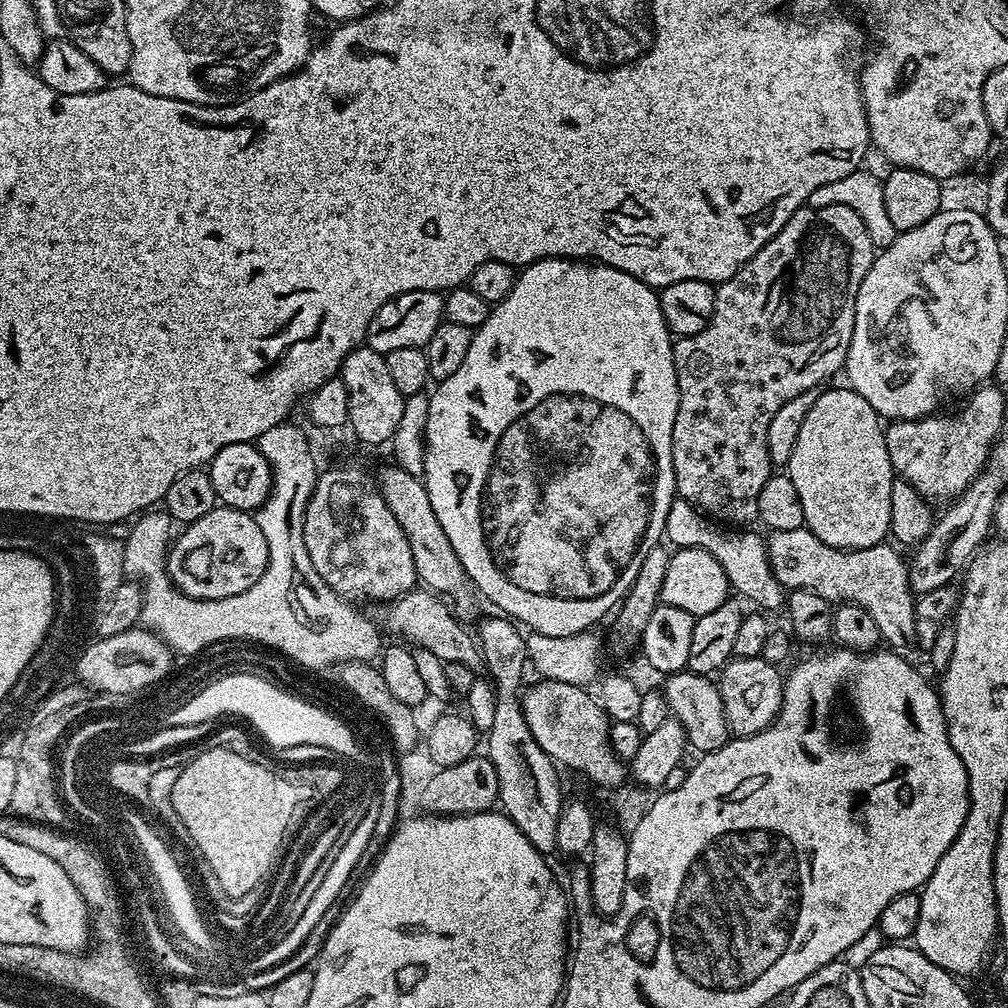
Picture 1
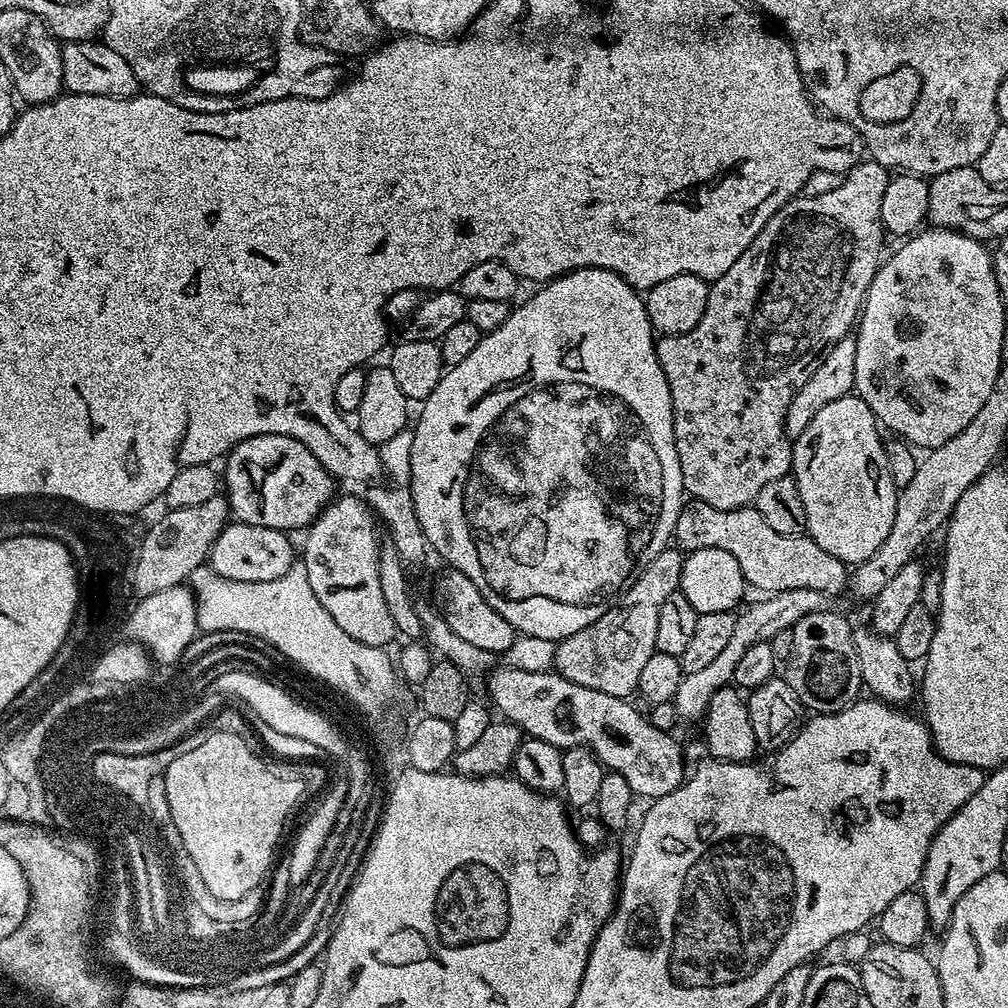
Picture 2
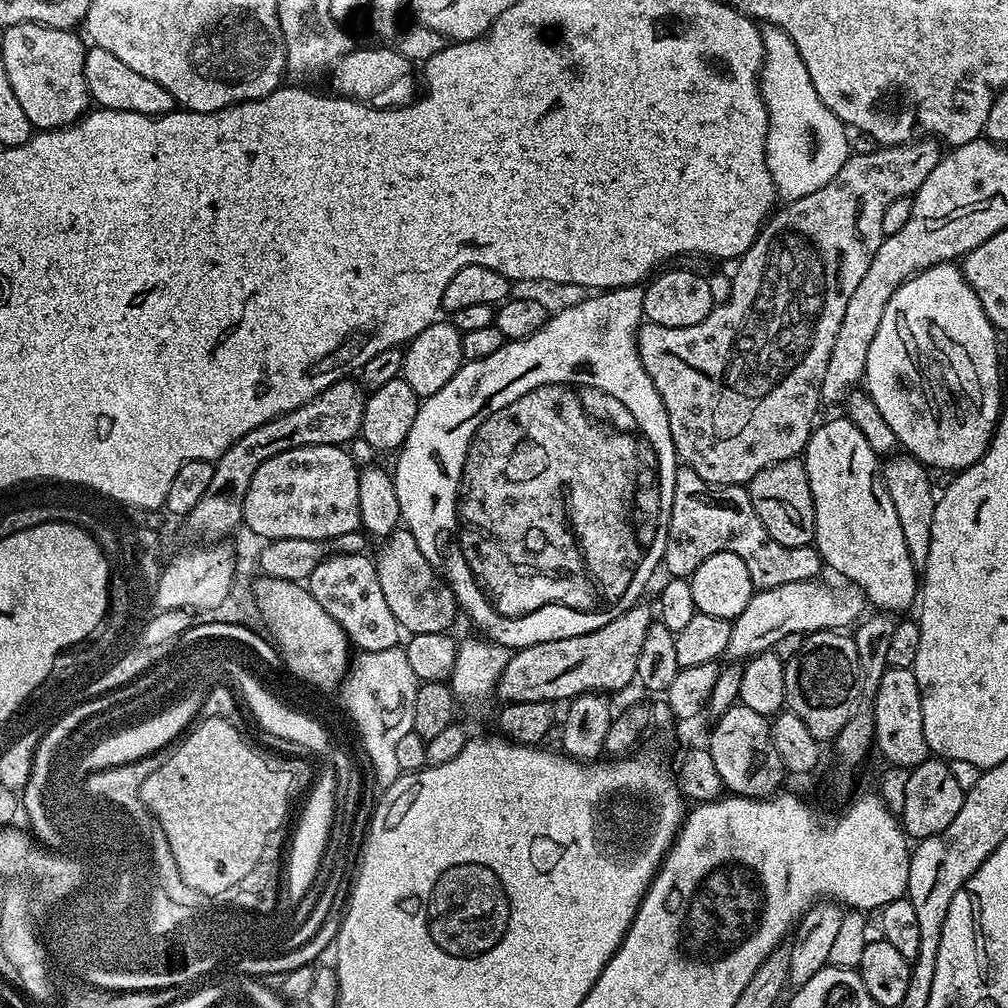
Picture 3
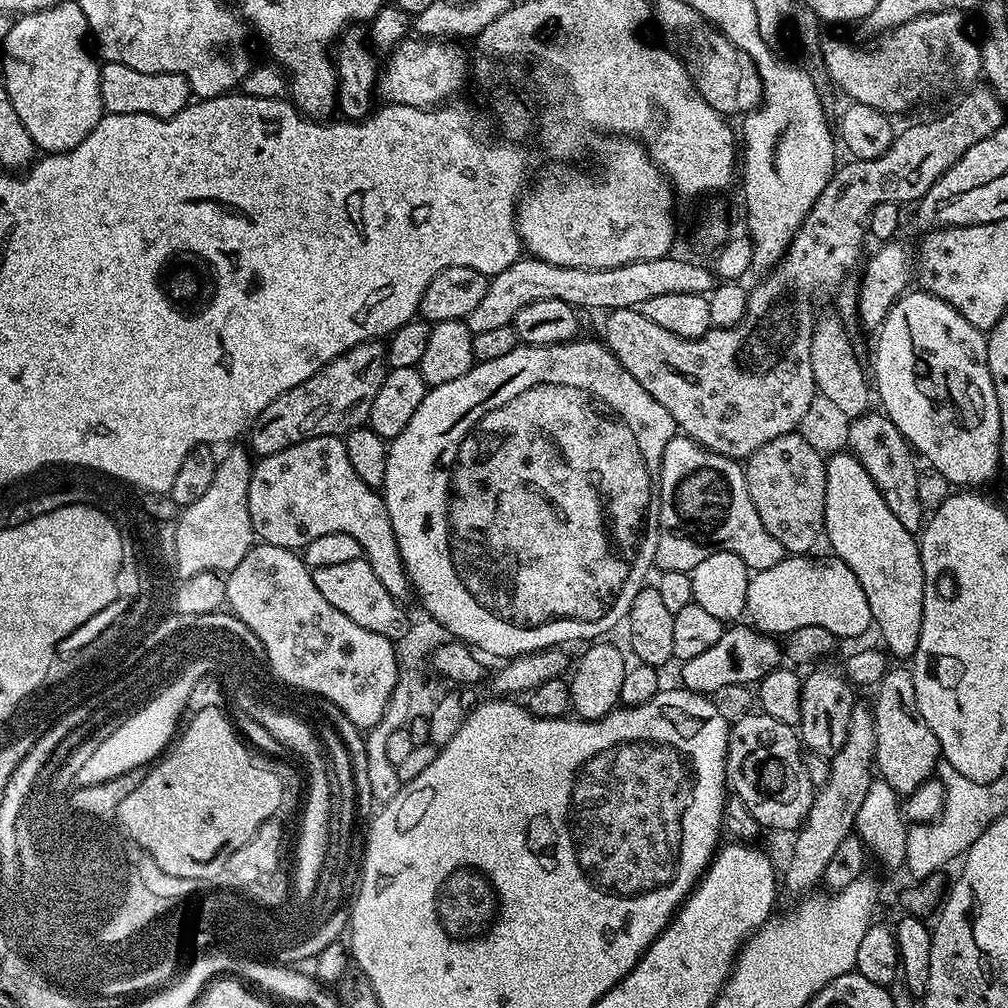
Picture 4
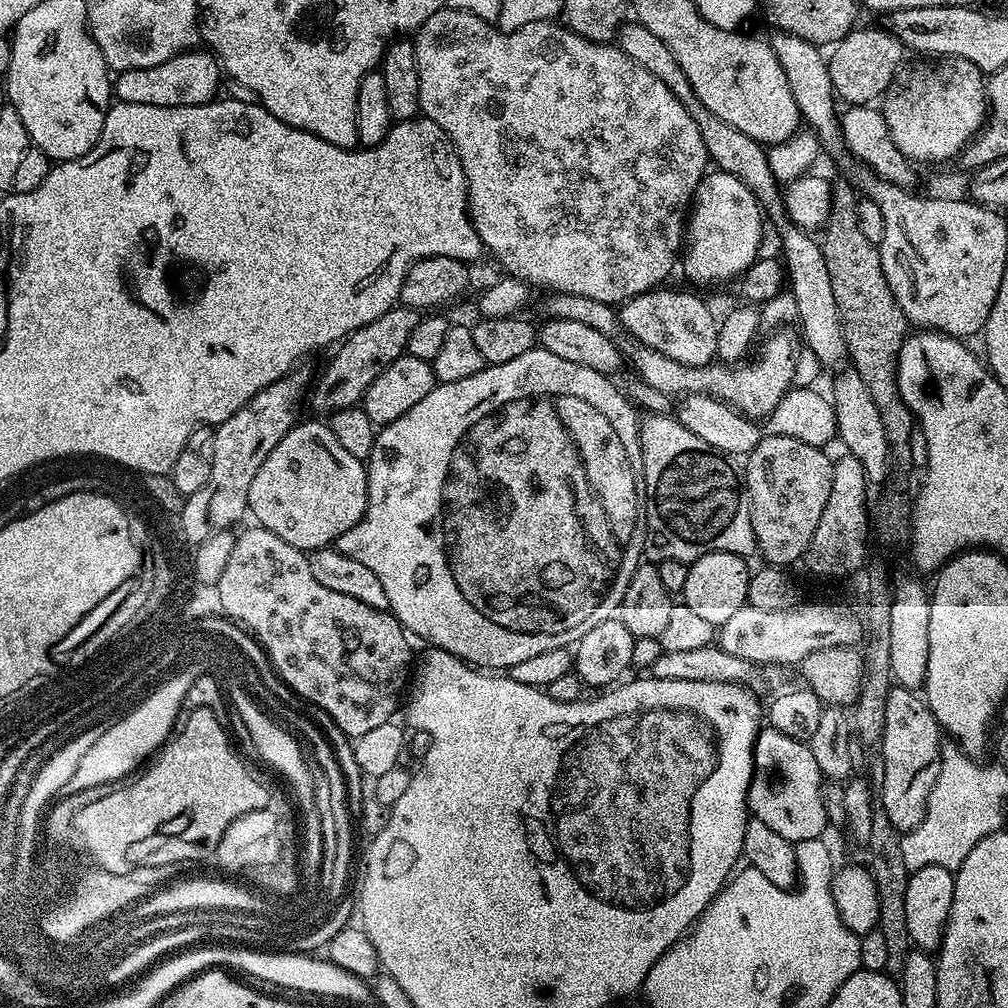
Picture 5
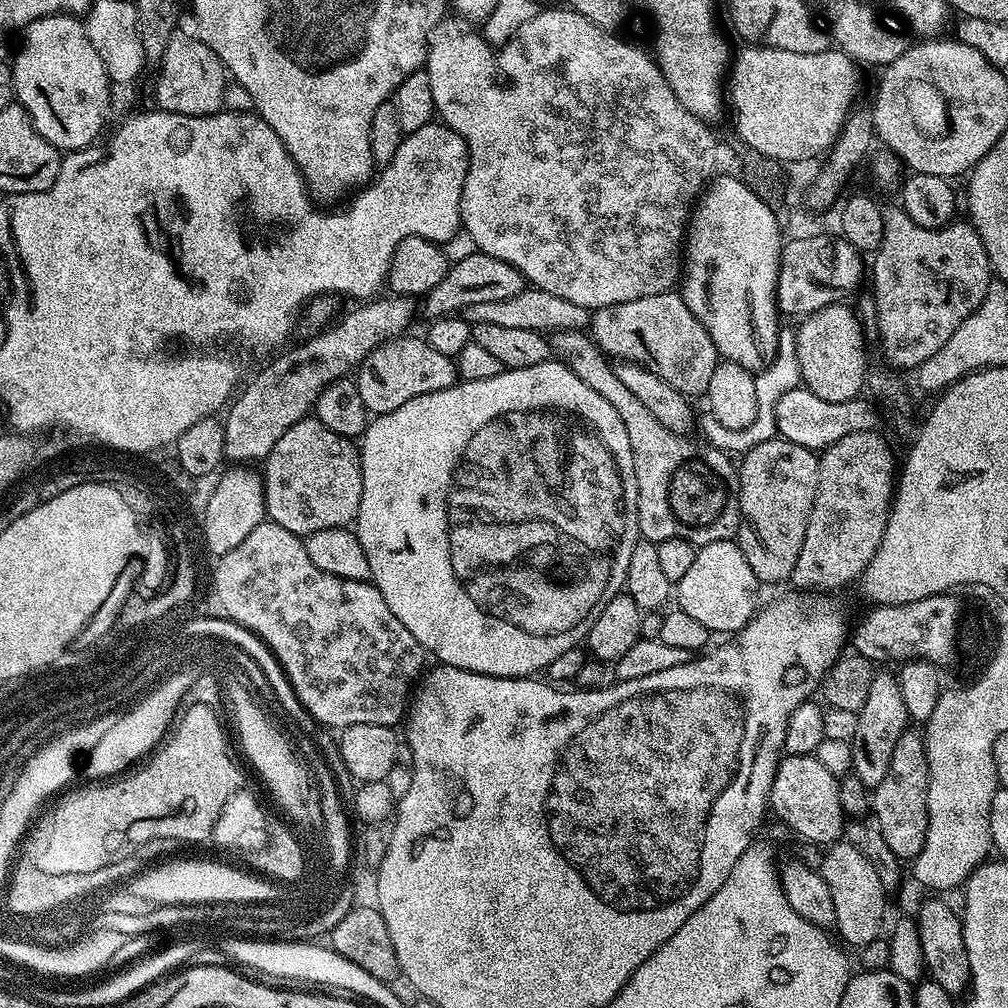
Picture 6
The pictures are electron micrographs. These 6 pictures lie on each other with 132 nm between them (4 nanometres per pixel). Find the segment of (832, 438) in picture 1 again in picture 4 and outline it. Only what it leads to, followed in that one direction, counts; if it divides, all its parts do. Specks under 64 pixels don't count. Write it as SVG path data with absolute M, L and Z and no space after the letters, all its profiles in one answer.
M847 450L834 452L827 457L824 469L826 470L826 502L824 503L824 530L823 535L828 536L828 544L831 555L846 564L854 572L858 582L862 584L863 590L866 592L866 599L870 604L870 614L872 615L872 623L875 631L880 631L880 636L884 639L883 647L887 649L893 657L896 656L897 661L904 662L918 653L918 638L922 634L922 606L924 605L924 571L922 570L922 558L920 557L920 546L917 537L910 530L906 530L906 526L902 526L902 522L898 522L898 518L894 518L890 506L886 506L886 498L882 498L882 494L878 490L878 486L874 482L874 478L870 478L870 474L866 474L866 466L862 466L862 462L858 462L858 458L853 456Z

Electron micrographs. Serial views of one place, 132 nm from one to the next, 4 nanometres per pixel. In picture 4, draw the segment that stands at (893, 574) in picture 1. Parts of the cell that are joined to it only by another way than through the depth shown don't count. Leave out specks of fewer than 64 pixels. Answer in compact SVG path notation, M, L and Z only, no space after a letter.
M673 436L670 442L666 442L666 450L662 450L662 462L658 465L658 504L659 500L660 529L656 541L655 567L660 572L678 570L691 574L702 558L710 558L710 554L715 552L733 552L755 573L777 565L786 556L782 542L778 542L778 538L774 538L774 534L762 526L762 518L758 518L758 510L754 510L743 467L731 456L719 456L689 436Z

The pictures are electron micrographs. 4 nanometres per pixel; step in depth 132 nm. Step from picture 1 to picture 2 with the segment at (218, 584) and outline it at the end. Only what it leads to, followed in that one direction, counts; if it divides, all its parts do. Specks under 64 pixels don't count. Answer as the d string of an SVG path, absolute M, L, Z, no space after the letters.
M230 522L214 542L210 567L222 578L234 582L274 582L274 578L282 578L282 574L286 574L294 563L292 544L288 539L290 536L287 532Z

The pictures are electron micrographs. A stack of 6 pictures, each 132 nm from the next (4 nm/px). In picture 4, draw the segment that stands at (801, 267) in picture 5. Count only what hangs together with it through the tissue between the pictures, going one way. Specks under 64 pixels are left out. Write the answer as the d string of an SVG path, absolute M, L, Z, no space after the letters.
M836 314L821 315L816 322L816 329L810 342L810 366L814 366L816 391L835 403L850 418L863 416L869 411L874 400L870 387L870 376L864 373L860 360L856 357L856 348L848 337L849 329Z

